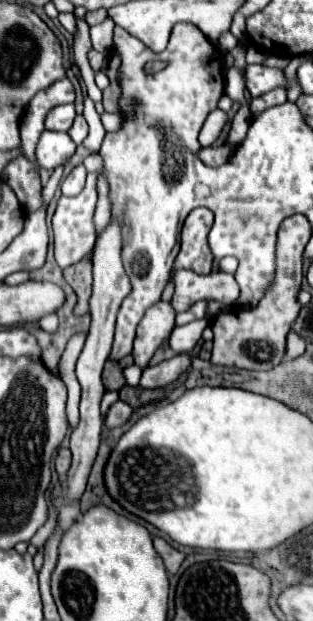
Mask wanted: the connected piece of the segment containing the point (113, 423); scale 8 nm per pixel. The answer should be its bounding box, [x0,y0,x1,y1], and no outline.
[105,402,131,428]

